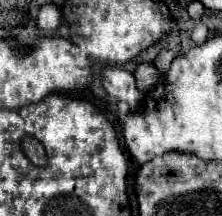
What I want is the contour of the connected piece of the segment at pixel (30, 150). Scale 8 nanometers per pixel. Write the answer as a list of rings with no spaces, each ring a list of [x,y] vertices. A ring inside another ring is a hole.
[[[26,135],[26,137],[22,139],[22,151],[24,151],[24,155],[26,155],[32,163],[36,163],[36,165],[44,165],[46,153],[44,153],[44,147],[42,147],[42,143],[40,143],[38,139]]]

